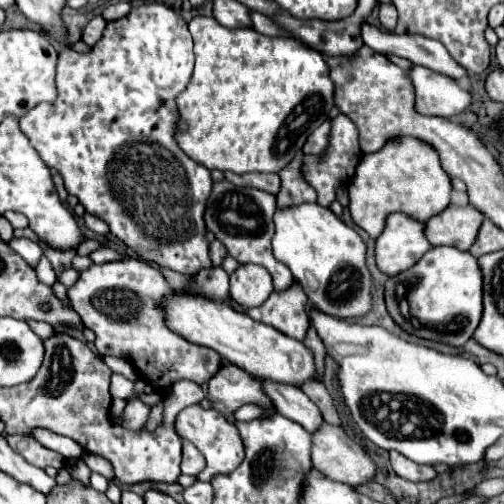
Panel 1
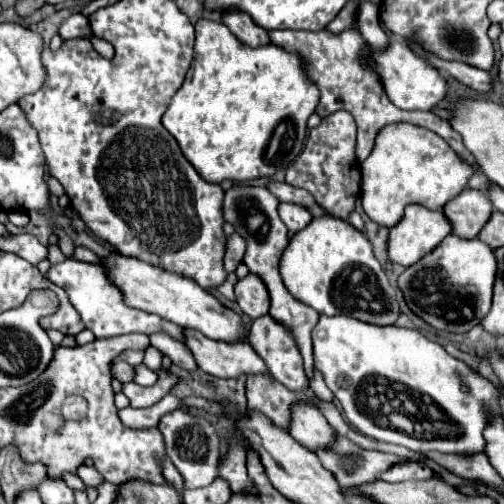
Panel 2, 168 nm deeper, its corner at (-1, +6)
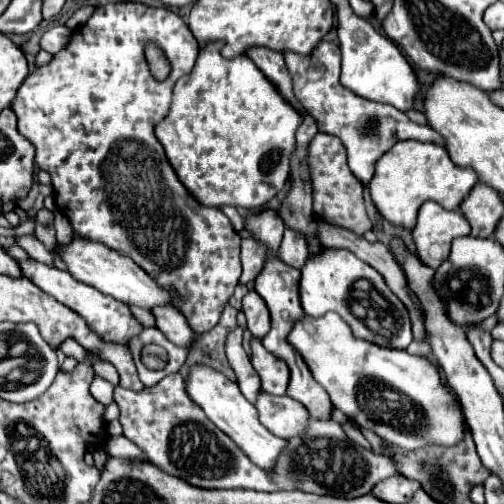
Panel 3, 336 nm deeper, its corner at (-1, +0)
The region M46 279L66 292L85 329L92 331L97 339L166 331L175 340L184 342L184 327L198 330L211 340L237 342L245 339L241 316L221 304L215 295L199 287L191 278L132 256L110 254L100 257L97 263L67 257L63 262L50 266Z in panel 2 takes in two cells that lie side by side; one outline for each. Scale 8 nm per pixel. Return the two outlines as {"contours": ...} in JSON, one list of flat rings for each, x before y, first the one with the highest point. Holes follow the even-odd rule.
{"contours":[[[122,254,100,257,98,263,103,267,108,281,118,288,123,296,123,303,127,306,158,315,182,328,198,330,211,340,237,342,245,339,241,316,221,304,215,295,199,287,191,278,179,276,149,262]],[[67,257,67,259,63,259,63,262,50,266,46,279,49,280,49,283,58,285,58,287,61,287,66,292,68,299,70,299,70,305,74,306,78,311,85,329,92,331,97,339,131,333,151,335,160,331,166,331,175,340,184,342,181,326,163,320,158,315,146,313,137,308,131,308,131,306,123,303,123,296,120,295,118,288,115,288,108,281,103,267,98,262,80,262,79,260,72,259,72,257]]]}

